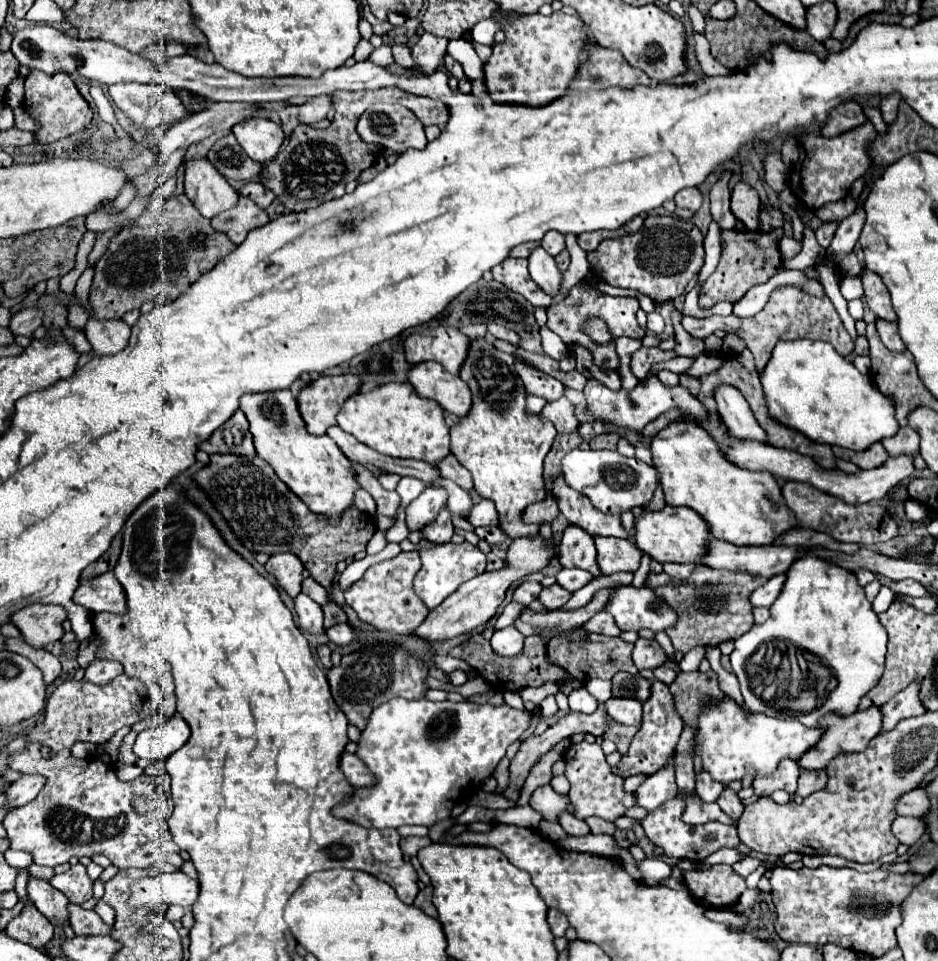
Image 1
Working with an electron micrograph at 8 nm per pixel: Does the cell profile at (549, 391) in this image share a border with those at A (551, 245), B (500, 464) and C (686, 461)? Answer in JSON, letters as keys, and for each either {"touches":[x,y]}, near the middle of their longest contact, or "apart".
{"A":"apart","B":{"touches":[519,378]},"C":"apart"}

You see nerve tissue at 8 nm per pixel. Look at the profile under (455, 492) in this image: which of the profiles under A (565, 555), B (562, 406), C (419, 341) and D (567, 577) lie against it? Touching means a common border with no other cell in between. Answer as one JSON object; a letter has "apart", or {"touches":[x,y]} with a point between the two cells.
{"A":"apart","B":"apart","C":"apart","D":"apart"}

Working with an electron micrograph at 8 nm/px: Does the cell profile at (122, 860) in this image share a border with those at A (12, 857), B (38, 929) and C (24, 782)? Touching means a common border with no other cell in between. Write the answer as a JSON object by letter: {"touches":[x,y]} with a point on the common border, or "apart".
{"A":{"touches":[24,851]},"B":"apart","C":{"touches":[39,791]}}

